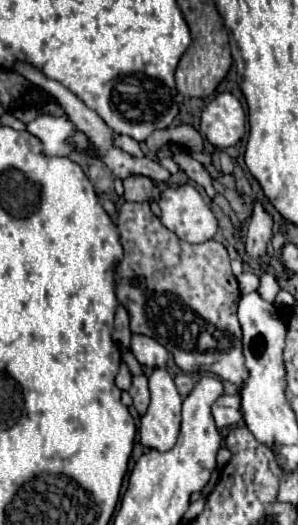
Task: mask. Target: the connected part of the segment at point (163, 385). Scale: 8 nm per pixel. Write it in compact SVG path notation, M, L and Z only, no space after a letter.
M155 369L149 377L151 405L141 417L141 445L157 451L169 451L179 435L181 395L165 369Z

